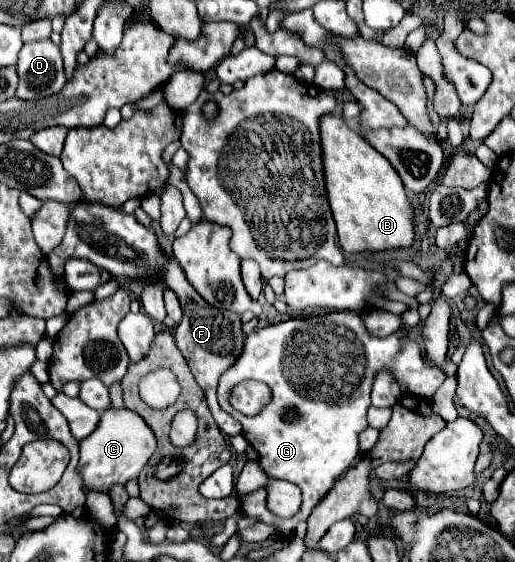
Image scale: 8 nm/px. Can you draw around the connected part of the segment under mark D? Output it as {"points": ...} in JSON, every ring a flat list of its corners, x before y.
{"points":[[51,39,29,41,19,53,19,99,39,99,55,95,67,83,59,45]]}

